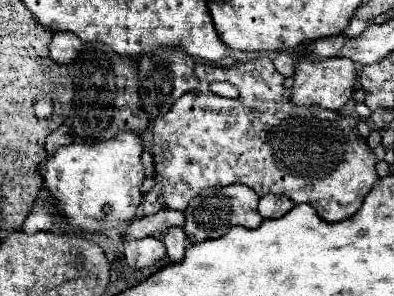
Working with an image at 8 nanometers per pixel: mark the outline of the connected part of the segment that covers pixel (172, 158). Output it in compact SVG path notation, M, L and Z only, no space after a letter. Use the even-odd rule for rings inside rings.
M258 57L228 69L200 63L196 65L196 77L200 79L198 89L182 95L166 115L154 121L152 157L156 167L156 185L142 197L142 209L146 215L158 213L158 193L164 193L164 205L168 209L182 211L202 189L230 183L248 185L260 197L274 193L286 195L294 203L308 203L328 223L348 219L362 207L364 197L378 175L376 157L372 149L368 149L366 139L358 135L356 121L352 117L342 117L340 113L318 109L316 105L310 109L290 105L290 89L284 87L284 77L274 69L274 63L268 57ZM212 81L228 81L236 85L240 89L240 97L226 99L214 95L208 89Z

